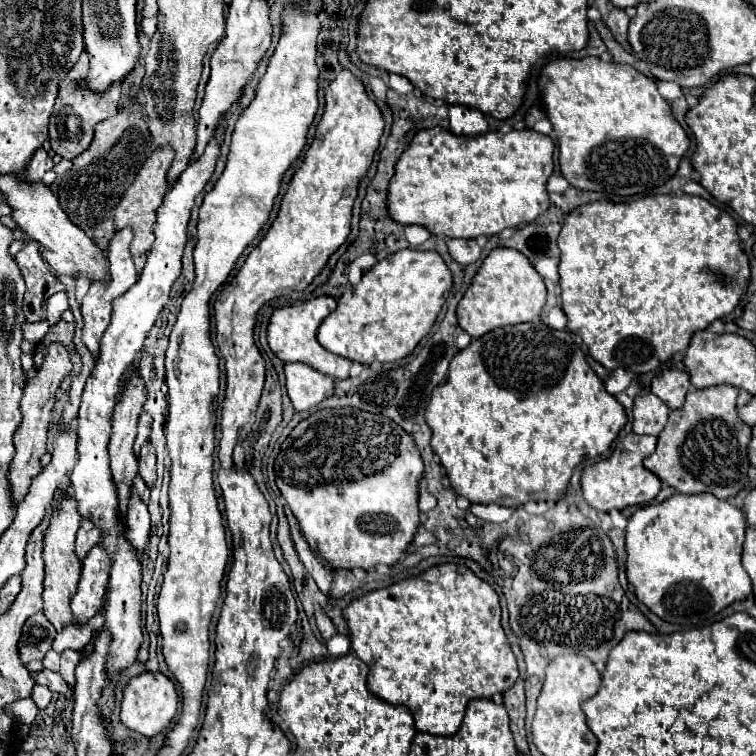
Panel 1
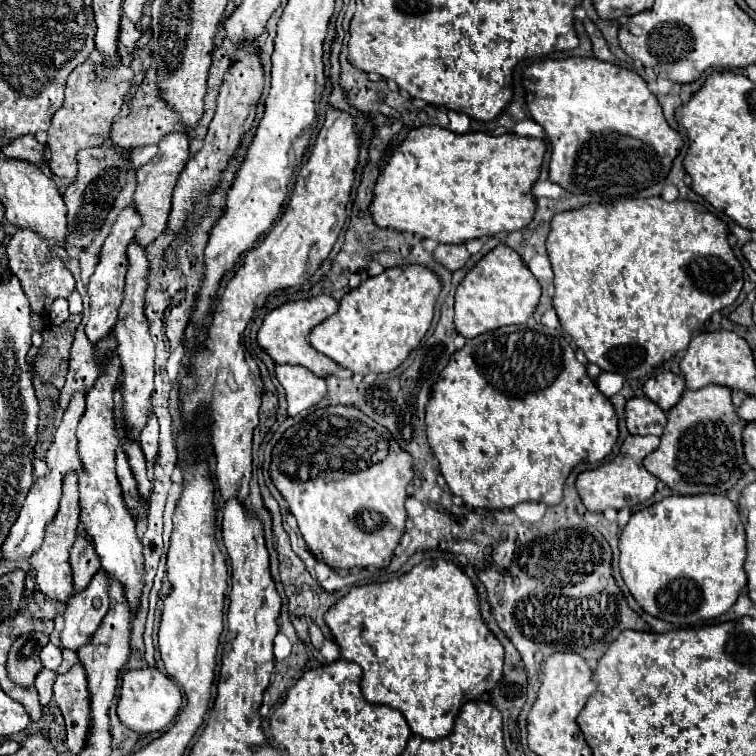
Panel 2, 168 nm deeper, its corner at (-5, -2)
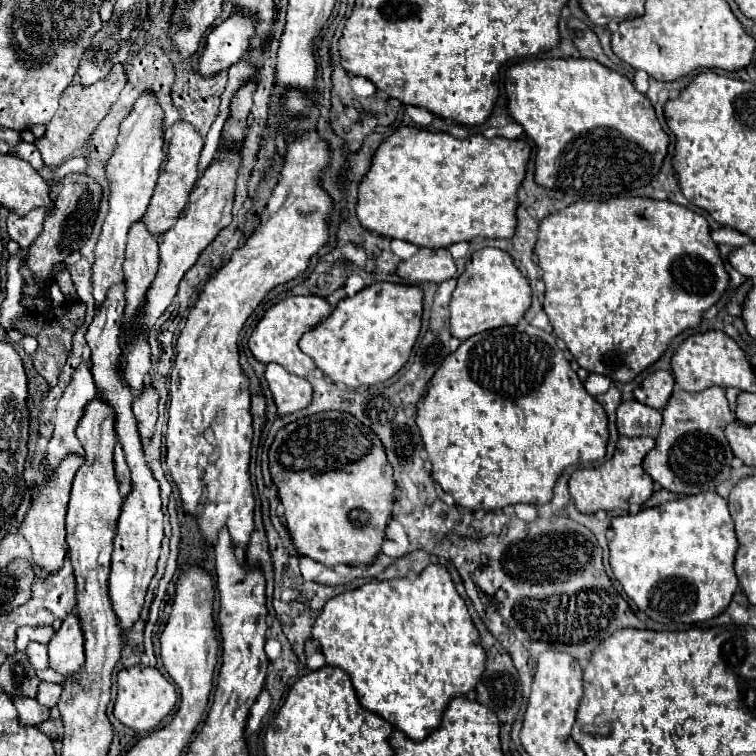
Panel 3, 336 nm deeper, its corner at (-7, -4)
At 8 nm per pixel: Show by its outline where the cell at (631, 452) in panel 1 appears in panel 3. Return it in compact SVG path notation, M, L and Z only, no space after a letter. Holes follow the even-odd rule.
M620 436L610 460L594 468L578 468L568 480L570 496L582 514L594 514L598 510L628 510L632 504L642 506L652 496L652 478L644 472L642 460L648 450L654 448L652 438L628 438Z

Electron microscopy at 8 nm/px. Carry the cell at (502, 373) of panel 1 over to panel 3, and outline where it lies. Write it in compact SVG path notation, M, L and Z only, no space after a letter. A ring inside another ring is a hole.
M520 322L516 326L502 326L502 328L494 328L476 336L470 336L468 340L464 340L460 344L460 348L446 356L442 366L434 372L432 380L428 382L428 390L424 394L424 398L416 404L418 412L416 412L416 424L420 428L422 434L422 442L424 442L424 450L428 452L428 460L432 464L432 478L442 486L444 492L452 494L454 502L458 506L464 506L468 510L496 510L496 508L504 508L510 504L518 504L518 502L526 502L526 504L548 504L552 500L552 488L558 480L558 476L562 474L562 470L566 466L578 464L583 458L584 464L589 464L595 460L595 454L600 454L600 458L604 458L606 454L606 442L608 442L608 418L606 412L602 408L602 404L590 396L582 382L578 380L576 372L570 368L570 362L564 358L562 350L556 344L556 338L540 328L534 328L526 322Z

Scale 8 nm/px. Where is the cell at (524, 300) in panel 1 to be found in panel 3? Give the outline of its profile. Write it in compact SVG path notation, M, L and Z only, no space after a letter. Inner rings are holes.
M482 248L470 254L466 270L458 276L458 284L450 300L450 334L460 342L466 338L500 328L506 324L516 324L524 312L530 308L532 288L524 274L514 266L508 252L498 248Z

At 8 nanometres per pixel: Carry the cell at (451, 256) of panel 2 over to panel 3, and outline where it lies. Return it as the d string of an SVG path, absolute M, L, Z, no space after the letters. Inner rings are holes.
M420 248L412 258L402 260L396 268L396 274L408 284L420 282L444 282L456 274L456 264L452 256L448 256L446 248L430 250Z

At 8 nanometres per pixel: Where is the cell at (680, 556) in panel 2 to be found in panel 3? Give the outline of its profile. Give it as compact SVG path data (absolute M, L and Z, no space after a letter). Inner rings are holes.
M702 492L644 508L638 514L616 516L610 528L614 532L608 542L614 578L648 618L662 624L696 624L726 610L738 588L732 564L738 538L720 494Z

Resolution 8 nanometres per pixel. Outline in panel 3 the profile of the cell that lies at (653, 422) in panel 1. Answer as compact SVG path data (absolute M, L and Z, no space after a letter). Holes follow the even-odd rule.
M636 400L622 402L616 410L616 428L624 436L650 436L656 438L662 426L662 414Z

